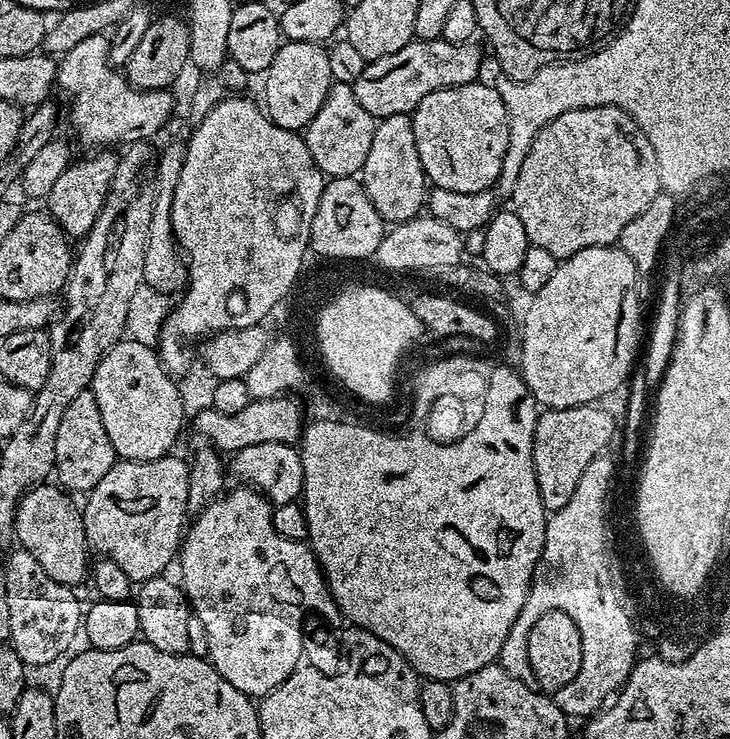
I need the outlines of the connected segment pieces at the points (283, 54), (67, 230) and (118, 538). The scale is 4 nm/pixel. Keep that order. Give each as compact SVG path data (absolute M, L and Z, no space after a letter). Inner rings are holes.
M293 40L281 43L278 54L274 54L274 62L270 62L262 80L264 80L262 104L268 117L278 126L291 132L300 132L308 127L314 114L322 110L322 102L326 102L326 94L334 83L330 74L330 58L327 51L319 44Z
M96 150L85 160L69 163L66 170L62 170L54 186L46 197L46 211L55 220L64 235L69 238L83 238L94 226L98 214L108 197L112 179L116 173L117 153L112 150ZM48 204L48 205L47 205Z
M169 454L158 458L157 460L121 460L117 459L116 465L110 470L110 474L106 474L106 478L102 478L102 482L98 482L98 486L94 486L91 492L87 493L85 504L82 504L82 515L84 518L84 537L88 539L88 547L93 553L99 554L101 557L113 560L122 566L122 570L126 570L126 574L134 582L143 582L154 578L155 576L167 573L169 570L168 563L177 559L180 551L180 542L186 531L186 521L188 515L188 466L189 461L184 460L177 454Z

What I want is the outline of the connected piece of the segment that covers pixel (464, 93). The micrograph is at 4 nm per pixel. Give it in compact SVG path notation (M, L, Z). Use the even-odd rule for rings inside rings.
M477 82L434 90L418 102L411 118L422 170L435 187L471 194L495 185L508 145L508 111L495 86Z

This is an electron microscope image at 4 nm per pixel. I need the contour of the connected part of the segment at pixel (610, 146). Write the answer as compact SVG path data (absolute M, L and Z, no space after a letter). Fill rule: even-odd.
M607 104L558 114L540 131L526 154L526 162L522 162L518 182L514 182L510 208L526 226L529 245L542 246L559 262L578 254L578 250L615 245L626 225L634 222L661 192L658 158L654 158L650 138L642 134L628 112Z

